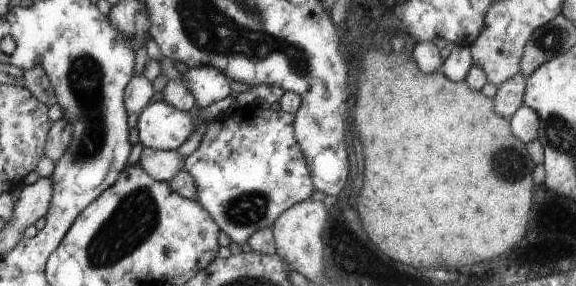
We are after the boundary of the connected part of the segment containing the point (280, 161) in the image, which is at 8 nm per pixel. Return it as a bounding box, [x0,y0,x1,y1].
[183,104,315,245]

